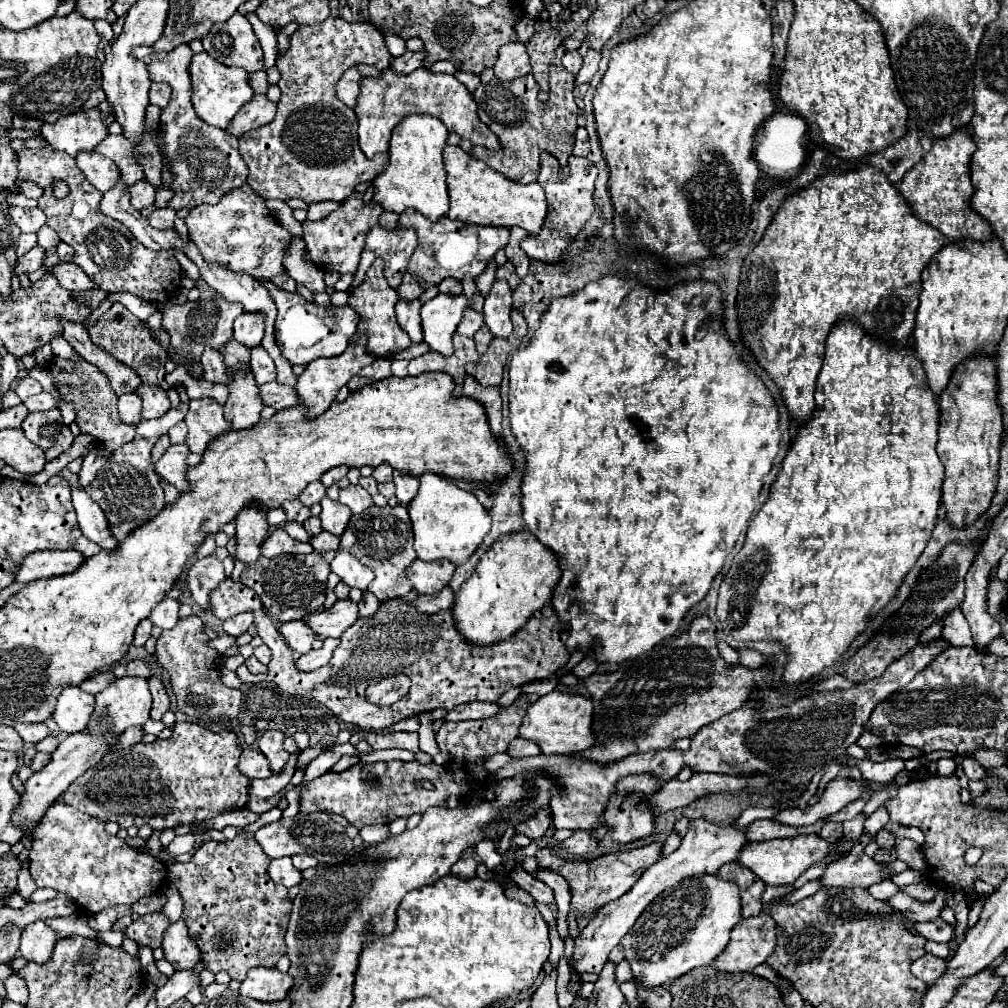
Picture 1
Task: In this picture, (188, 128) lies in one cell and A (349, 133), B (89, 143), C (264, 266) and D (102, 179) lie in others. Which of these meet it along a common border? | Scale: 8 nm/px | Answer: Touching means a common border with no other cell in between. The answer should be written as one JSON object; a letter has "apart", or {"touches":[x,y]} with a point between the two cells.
{"A":{"touches":[243,160]},"B":"apart","C":{"touches":[220,198]},"D":"apart"}

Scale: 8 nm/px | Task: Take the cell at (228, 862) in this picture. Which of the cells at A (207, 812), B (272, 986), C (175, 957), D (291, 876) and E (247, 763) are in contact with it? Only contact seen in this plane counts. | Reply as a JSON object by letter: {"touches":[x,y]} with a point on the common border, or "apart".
{"A":"apart","B":{"touches":[255,967]},"C":{"touches":[192,938]},"D":{"touches":[271,879]},"E":"apart"}

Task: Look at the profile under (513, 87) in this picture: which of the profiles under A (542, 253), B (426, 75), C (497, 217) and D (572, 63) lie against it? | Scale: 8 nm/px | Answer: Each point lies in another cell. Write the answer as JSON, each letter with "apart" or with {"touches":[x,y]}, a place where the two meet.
{"A":{"touches":[539,160]},"B":{"touches":[487,126]},"C":{"touches":[500,172]},"D":"apart"}

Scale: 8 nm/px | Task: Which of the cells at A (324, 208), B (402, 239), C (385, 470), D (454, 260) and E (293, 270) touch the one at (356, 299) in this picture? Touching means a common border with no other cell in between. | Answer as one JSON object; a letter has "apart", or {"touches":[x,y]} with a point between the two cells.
{"A":"apart","B":{"touches":[383,273]},"C":"apart","D":"apart","E":"apart"}

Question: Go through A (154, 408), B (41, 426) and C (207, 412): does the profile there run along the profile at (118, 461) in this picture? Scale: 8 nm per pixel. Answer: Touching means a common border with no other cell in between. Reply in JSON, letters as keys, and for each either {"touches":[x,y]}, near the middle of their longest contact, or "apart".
{"A":{"touches":[157,417]},"B":"apart","C":{"touches":[186,412]}}

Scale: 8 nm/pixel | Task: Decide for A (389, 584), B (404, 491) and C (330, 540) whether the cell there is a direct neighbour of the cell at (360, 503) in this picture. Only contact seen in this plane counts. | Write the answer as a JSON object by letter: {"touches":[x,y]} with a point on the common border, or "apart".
{"A":{"touches":[362,511]},"B":"apart","C":"apart"}

